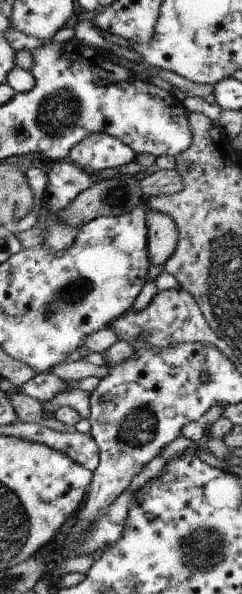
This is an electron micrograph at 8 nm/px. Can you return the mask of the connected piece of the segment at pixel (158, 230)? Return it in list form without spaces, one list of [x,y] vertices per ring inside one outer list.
[[[156,210],[146,211],[148,232],[148,260],[152,264],[164,264],[174,254],[178,242],[176,222]]]

